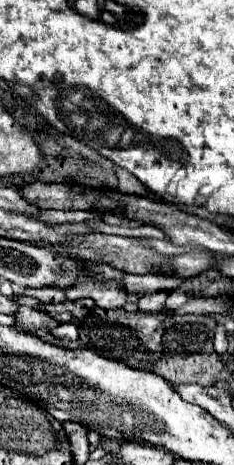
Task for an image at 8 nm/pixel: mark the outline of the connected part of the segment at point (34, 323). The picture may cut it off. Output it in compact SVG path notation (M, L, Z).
M19 307L17 311L17 323L21 323L27 331L31 329L55 329L59 323L45 311L35 311L31 307Z

